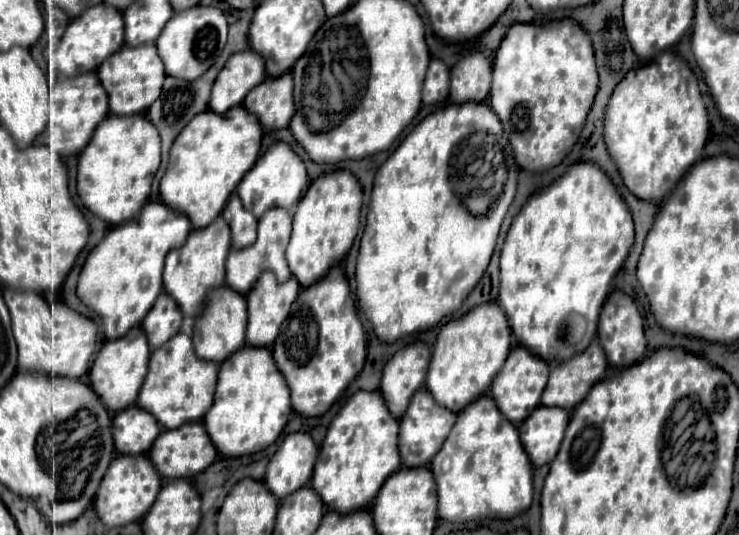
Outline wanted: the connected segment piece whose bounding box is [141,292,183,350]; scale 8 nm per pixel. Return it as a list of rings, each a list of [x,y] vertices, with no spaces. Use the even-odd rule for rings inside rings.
[[[163,292],[157,298],[155,306],[149,310],[147,318],[141,322],[143,332],[147,334],[147,342],[151,342],[151,350],[163,346],[163,342],[173,338],[179,332],[181,322],[183,316],[179,314],[179,306],[175,306],[175,302],[171,302],[171,298],[167,298]]]

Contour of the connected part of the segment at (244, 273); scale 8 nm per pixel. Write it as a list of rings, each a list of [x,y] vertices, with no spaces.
[[[285,208],[267,210],[259,218],[255,244],[251,244],[243,250],[231,250],[231,254],[227,258],[227,286],[231,290],[247,296],[253,290],[255,282],[259,280],[259,274],[263,274],[265,270],[273,272],[279,282],[285,282],[287,278],[291,278],[291,270],[287,266],[287,260],[285,260],[285,248],[287,248],[287,242],[289,242],[289,234],[291,234],[291,216],[289,216],[289,212]]]

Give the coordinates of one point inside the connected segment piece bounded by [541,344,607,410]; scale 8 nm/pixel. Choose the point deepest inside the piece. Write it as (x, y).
(568, 385)

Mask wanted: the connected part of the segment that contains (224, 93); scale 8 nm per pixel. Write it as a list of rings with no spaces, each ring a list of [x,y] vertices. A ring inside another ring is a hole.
[[[253,50],[233,54],[213,84],[209,110],[225,114],[233,106],[239,106],[247,92],[263,82],[263,78],[265,70],[263,58],[259,58],[259,54]]]

